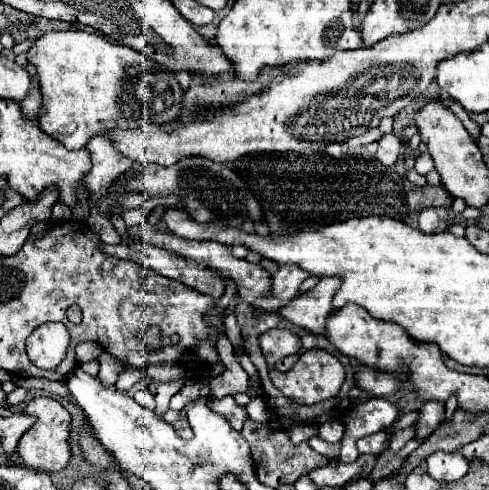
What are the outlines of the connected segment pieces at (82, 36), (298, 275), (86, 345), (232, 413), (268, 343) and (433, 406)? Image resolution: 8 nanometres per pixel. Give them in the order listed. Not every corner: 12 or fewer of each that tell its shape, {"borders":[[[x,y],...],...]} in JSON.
{"borders":[[[87,32],[27,52],[45,134],[81,150],[181,114],[173,72]],[[281,266],[271,276],[271,294],[251,306],[277,312],[293,296],[307,274],[297,266]],[[81,342],[75,348],[79,364],[99,358],[103,348],[95,342]],[[231,396],[209,398],[213,412],[241,430],[247,410],[239,408]],[[269,330],[259,336],[271,366],[295,354],[301,338],[291,330]],[[427,402],[417,422],[417,440],[425,440],[445,420],[441,402]]]}

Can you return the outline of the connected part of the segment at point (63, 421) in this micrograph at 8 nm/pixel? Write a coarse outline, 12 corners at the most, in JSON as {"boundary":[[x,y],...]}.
{"boundary":[[45,396],[23,412],[37,422],[17,446],[25,466],[63,470],[69,412]]}

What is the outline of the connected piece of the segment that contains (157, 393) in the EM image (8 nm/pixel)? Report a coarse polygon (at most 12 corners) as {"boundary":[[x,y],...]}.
{"boundary":[[185,380],[149,382],[157,414],[169,410],[169,400],[185,386]]}

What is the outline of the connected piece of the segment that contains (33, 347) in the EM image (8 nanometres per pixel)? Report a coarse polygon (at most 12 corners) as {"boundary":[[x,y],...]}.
{"boundary":[[43,324],[27,338],[29,360],[55,370],[67,354],[63,324]]}

